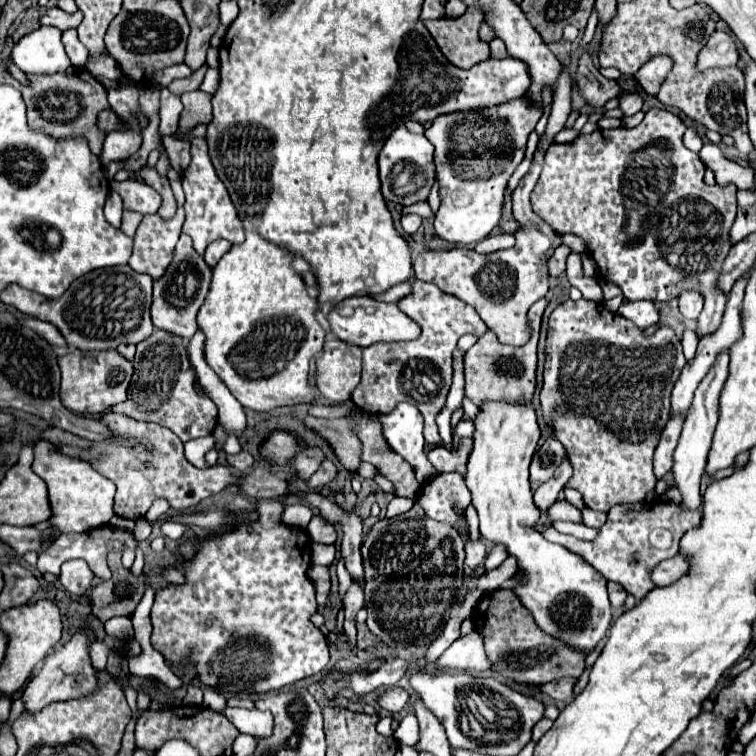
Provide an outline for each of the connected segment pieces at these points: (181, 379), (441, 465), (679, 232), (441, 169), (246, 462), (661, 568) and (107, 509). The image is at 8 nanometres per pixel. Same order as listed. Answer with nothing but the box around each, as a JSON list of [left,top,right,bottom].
[[115,331,217,441],[427,437,473,473],[531,107,737,337],[425,97,541,245],[227,451,253,471],[651,557,687,587],[31,441,115,539]]

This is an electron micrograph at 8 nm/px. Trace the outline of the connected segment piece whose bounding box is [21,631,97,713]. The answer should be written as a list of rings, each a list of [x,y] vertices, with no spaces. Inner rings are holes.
[[[81,631],[73,635],[73,639],[63,649],[55,651],[51,657],[35,665],[31,678],[21,693],[25,713],[39,713],[39,709],[43,709],[43,705],[49,705],[51,701],[67,701],[71,697],[85,697],[87,693],[95,693],[95,677],[97,673],[89,659],[87,633]]]

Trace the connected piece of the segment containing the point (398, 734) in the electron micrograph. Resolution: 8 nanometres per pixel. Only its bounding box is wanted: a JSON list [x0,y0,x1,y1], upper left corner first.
[395,713,419,745]

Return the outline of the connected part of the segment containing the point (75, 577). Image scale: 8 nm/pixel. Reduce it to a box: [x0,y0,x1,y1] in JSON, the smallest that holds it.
[59,559,93,595]

